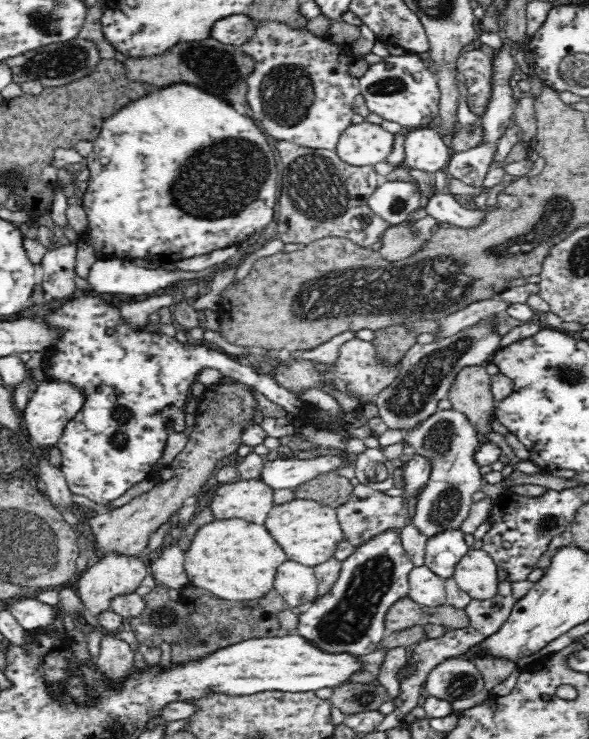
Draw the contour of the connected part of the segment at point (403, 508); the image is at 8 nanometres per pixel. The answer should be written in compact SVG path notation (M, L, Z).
M361 483L353 488L350 498L344 504L335 508L335 513L345 538L356 547L384 529L405 527L408 525L409 516L407 505L403 504L401 496L390 497L384 495L382 491L374 490Z

